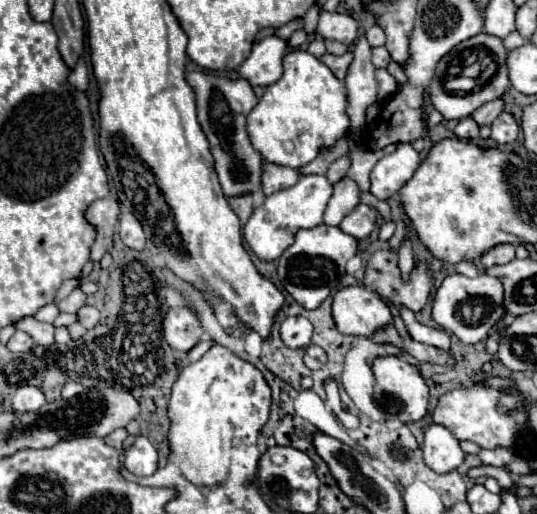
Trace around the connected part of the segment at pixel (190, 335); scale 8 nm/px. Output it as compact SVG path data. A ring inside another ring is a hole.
M181 306L181 308L167 310L163 320L163 336L173 350L187 352L197 344L201 334L203 334L203 328L197 316L189 308Z

